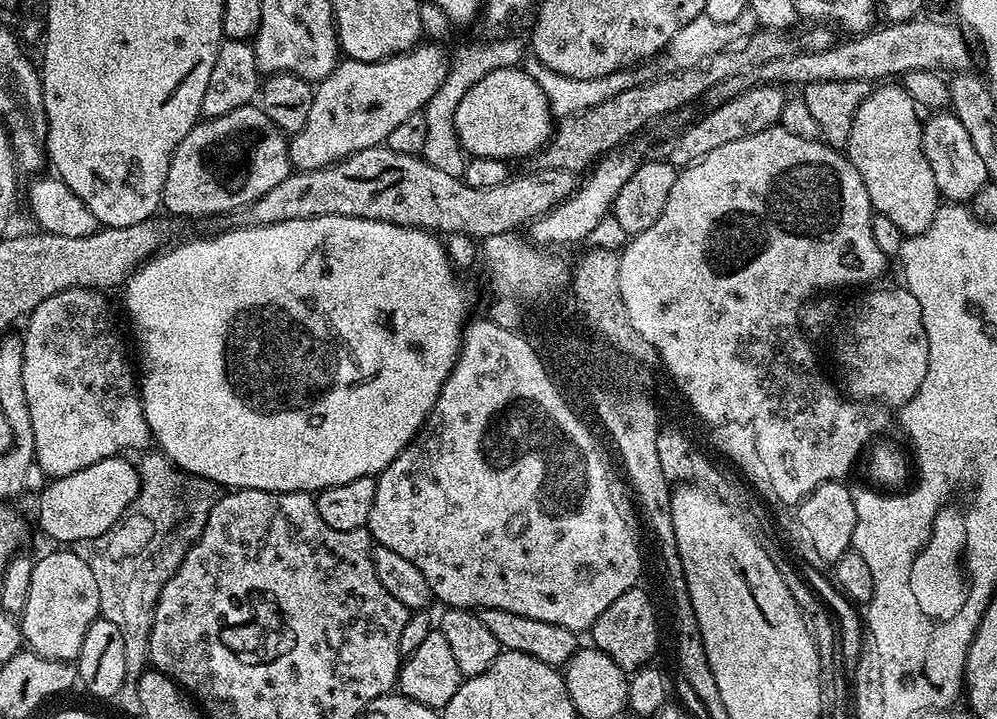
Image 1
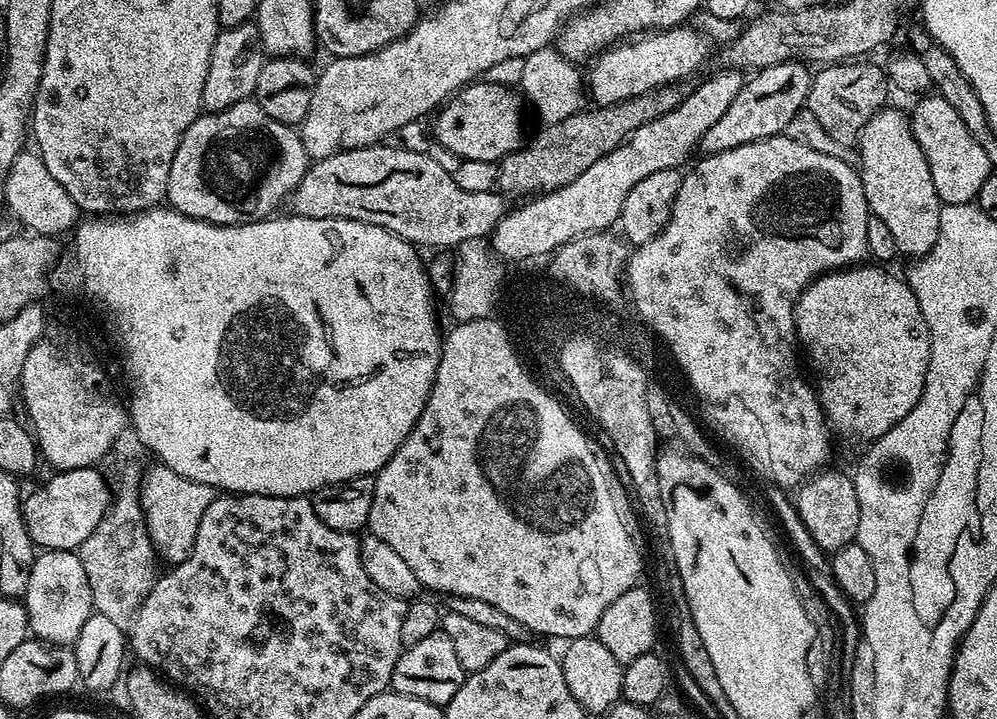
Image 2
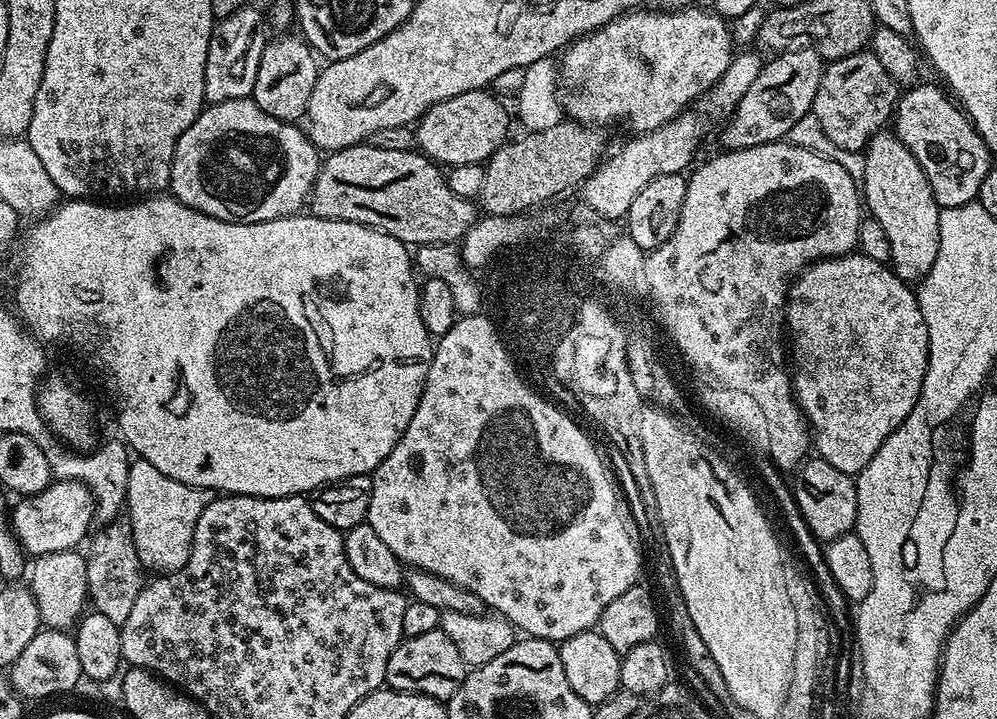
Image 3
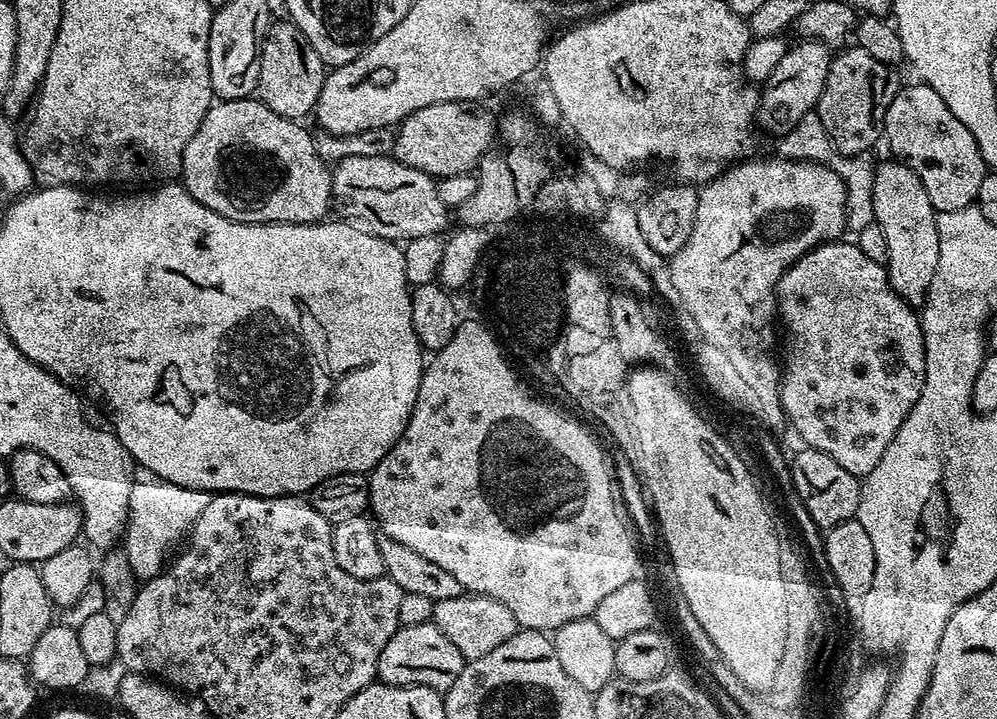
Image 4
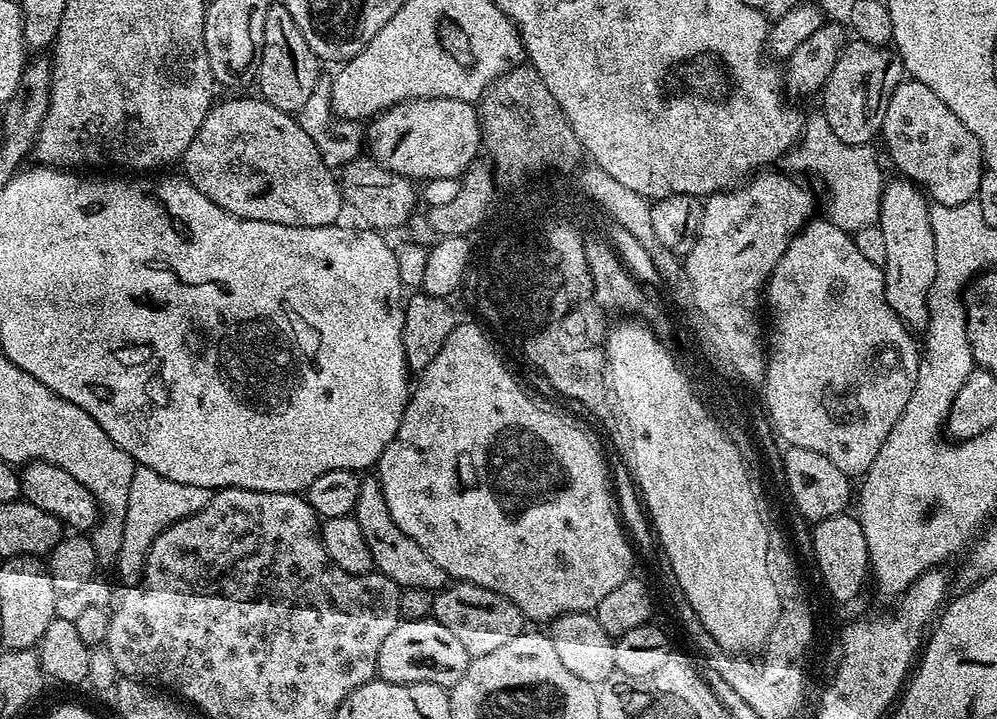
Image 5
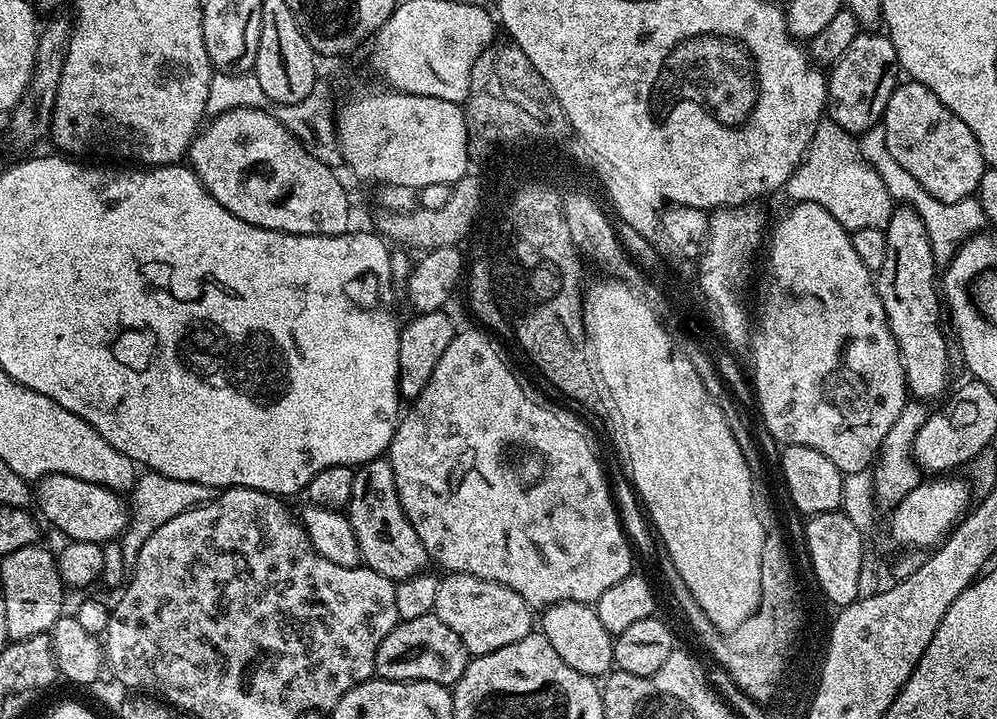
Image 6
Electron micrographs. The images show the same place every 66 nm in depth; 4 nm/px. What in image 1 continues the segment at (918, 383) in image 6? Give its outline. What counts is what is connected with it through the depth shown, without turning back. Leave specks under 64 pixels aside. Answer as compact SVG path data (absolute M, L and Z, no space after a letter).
M884 82L873 87L862 106L858 106L850 130L846 155L862 178L866 194L870 194L873 209L879 215L890 218L890 222L894 222L894 226L898 226L898 230L902 230L905 237L917 236L930 226L930 222L934 222L934 214L942 203L942 197L934 182L934 170L930 170L930 162L926 162L924 157L922 116L919 116L921 113L906 89L897 85L895 88L892 84L895 83Z

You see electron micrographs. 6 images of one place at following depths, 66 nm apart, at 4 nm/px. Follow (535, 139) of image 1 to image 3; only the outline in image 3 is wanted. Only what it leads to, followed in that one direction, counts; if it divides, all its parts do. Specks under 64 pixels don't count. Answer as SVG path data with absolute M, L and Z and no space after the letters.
M483 88L463 92L454 98L446 98L446 102L438 102L431 110L425 112L414 128L419 151L427 156L429 160L434 160L441 166L484 164L489 160L506 143L510 136L510 133L508 133L509 109L507 112L490 93L491 91Z

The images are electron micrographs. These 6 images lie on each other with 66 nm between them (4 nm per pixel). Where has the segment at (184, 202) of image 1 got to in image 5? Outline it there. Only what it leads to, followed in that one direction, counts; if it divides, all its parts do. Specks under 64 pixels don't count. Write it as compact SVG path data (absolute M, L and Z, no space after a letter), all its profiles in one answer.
M253 96L213 103L202 126L198 126L198 134L194 134L190 146L186 146L183 175L194 187L202 190L210 202L244 220L299 228L321 228L337 223L341 219L342 193L333 169L322 162L318 146L314 146L310 134L302 130L299 119L293 113L278 110L270 106L270 102Z

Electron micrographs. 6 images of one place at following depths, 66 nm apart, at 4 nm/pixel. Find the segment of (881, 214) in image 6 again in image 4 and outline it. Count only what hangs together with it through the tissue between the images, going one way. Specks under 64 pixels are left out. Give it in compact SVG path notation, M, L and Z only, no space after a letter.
M815 110L806 113L791 130L775 141L779 159L782 160L810 160L818 164L826 164L834 169L842 178L846 186L846 210L848 222L846 225L849 233L855 234L862 230L862 226L870 226L874 223L874 160L871 155L844 156L830 142L826 134L826 126L822 126L822 118L818 118Z

